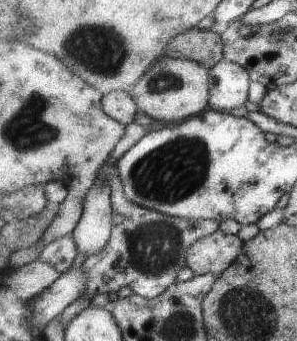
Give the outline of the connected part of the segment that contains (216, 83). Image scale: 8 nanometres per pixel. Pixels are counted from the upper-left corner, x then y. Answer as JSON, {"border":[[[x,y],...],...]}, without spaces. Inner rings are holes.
{"border":[[[224,59],[211,69],[211,76],[212,107],[232,111],[246,105],[253,81],[246,67]]]}

